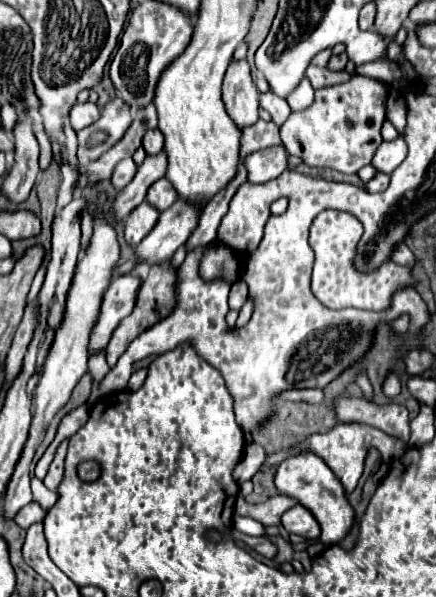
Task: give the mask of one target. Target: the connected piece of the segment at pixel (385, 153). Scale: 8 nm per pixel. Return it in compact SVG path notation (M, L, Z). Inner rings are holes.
M396 138L392 142L382 142L374 154L374 160L372 164L376 166L378 172L384 172L384 174L392 174L396 170L396 166L400 166L400 162L406 158L406 142L404 138Z

